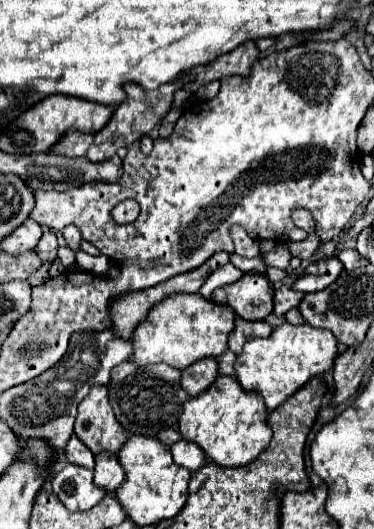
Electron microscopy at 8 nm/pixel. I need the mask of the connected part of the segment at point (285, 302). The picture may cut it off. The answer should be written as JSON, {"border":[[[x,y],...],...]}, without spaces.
{"border":[[[280,287],[280,289],[276,289],[276,293],[274,293],[274,315],[276,317],[286,315],[290,309],[294,309],[294,307],[300,305],[302,297],[304,297],[304,293],[294,291],[292,287]]]}

